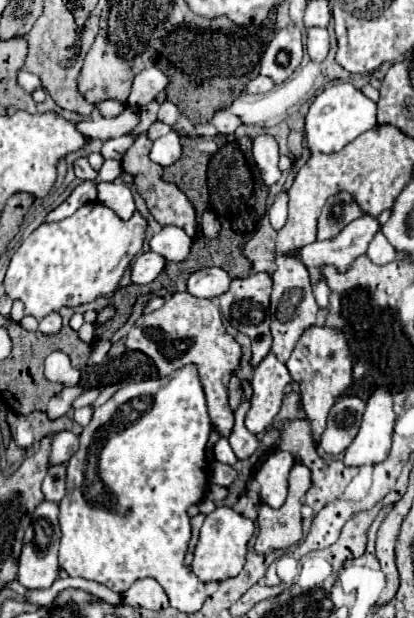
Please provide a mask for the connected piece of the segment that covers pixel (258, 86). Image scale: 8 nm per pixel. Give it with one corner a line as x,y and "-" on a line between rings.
257,76
257,78
253,78
247,86
245,86
245,92
247,94
263,94
263,92
269,92
269,90
273,90
273,80
271,78
267,78
267,76

